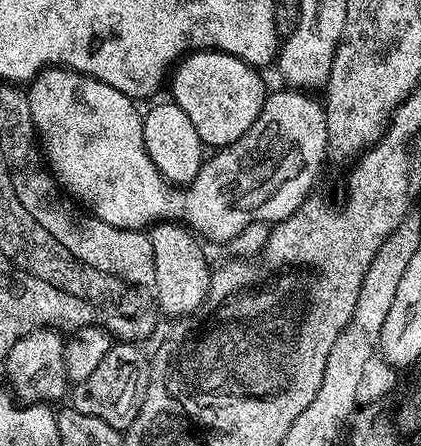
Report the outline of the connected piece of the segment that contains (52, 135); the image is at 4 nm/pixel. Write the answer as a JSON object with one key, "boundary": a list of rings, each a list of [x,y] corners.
{"boundary":[[[65,66],[45,67],[32,80],[26,94],[46,166],[57,184],[77,204],[106,221],[106,225],[134,231],[161,221],[179,221],[205,240],[223,245],[252,222],[275,225],[293,215],[313,194],[312,186],[320,175],[320,166],[326,163],[328,134],[323,102],[312,96],[315,94],[300,89],[283,90],[273,95],[271,92],[265,98],[262,113],[258,113],[258,121],[254,121],[238,141],[209,154],[187,186],[167,181],[155,167],[143,144],[141,108],[136,108],[139,106],[126,97],[126,93],[118,93],[118,89],[106,85],[106,81],[98,81]]]}

